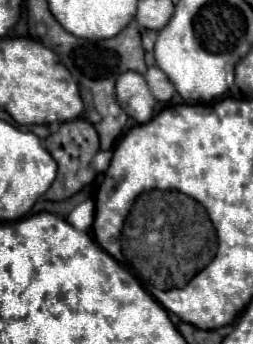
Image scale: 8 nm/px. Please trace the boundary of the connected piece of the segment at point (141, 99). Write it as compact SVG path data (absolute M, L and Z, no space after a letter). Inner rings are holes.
M126 71L116 81L118 105L138 123L148 123L154 115L156 99L150 95L150 89L144 77L136 71Z

